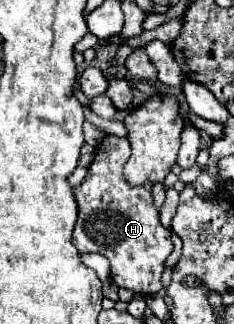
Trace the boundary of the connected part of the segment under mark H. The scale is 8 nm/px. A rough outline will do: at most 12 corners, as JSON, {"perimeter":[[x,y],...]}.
{"perimeter":[[106,135],[74,187],[80,253],[118,287],[154,295],[172,253],[152,185],[130,187]]}

